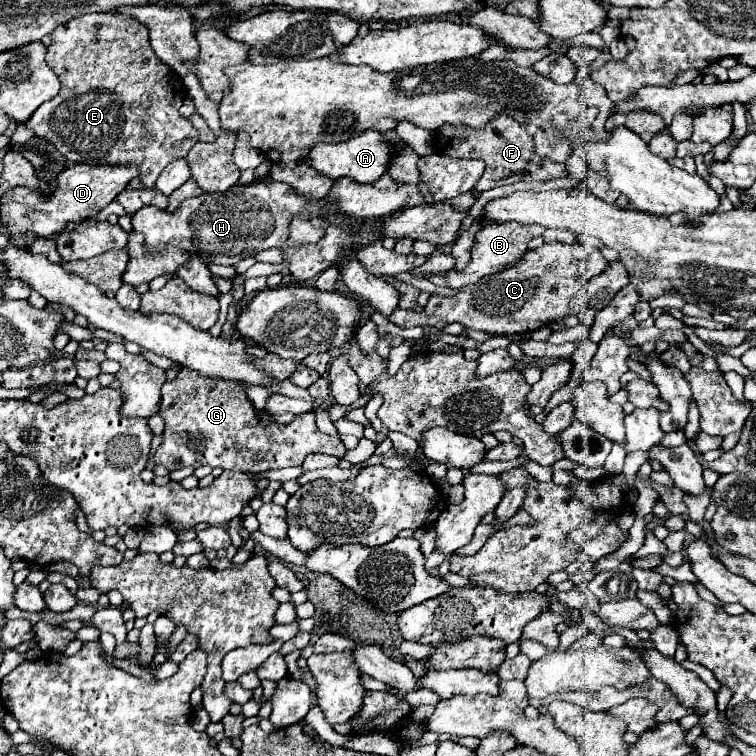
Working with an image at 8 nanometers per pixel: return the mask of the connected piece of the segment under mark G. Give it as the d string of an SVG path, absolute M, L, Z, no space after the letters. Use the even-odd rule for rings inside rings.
M184 367L178 371L174 381L166 381L162 385L158 415L164 419L164 433L162 445L154 455L154 463L164 465L170 471L210 465L254 475L296 467L310 453L326 453L340 459L348 453L338 437L326 435L316 427L313 411L295 416L286 425L264 425L260 423L258 411L254 413L254 407L240 383L218 377L202 377L200 373Z

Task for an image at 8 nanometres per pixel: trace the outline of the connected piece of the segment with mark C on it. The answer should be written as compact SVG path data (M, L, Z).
M544 243L542 247L528 251L516 265L480 279L458 291L454 297L432 295L422 313L396 309L390 317L394 325L416 327L432 325L442 329L448 323L462 323L466 329L486 331L490 335L518 335L532 333L544 325L568 317L568 301L580 291L592 277L604 273L608 267L606 259L596 247L574 243Z

